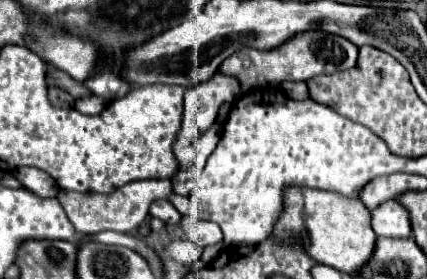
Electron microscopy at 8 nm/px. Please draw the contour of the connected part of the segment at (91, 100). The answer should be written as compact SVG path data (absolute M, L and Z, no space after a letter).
M97 95L87 97L87 99L79 99L79 101L75 103L75 109L81 111L81 113L85 113L85 115L95 115L95 113L99 113L103 107L105 107L105 101L103 101L101 97L97 97Z

